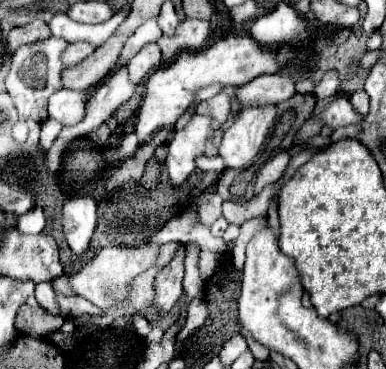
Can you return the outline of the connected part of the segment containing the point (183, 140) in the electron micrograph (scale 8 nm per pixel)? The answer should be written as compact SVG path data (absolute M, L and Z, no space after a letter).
M194 115L192 121L174 133L174 139L168 145L166 167L170 185L182 189L188 177L196 169L196 157L204 155L204 145L212 131L212 119L206 115Z

